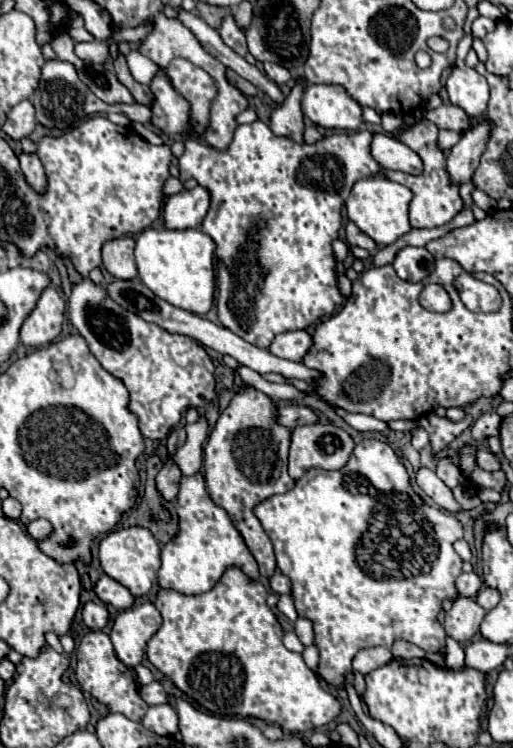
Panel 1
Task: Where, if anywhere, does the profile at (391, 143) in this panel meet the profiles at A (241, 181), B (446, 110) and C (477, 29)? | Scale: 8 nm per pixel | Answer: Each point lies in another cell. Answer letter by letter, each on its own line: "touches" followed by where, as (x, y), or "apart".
A: touches (372, 154)
B: apart
C: apart

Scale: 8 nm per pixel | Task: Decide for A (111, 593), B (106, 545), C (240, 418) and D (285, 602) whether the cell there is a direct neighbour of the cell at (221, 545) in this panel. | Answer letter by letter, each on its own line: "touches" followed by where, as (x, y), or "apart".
A: apart
B: touches (160, 563)
C: touches (231, 522)
D: apart

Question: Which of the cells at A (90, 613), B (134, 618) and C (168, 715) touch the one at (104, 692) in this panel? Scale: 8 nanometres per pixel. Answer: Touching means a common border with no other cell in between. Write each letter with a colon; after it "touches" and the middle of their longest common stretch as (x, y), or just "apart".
A: touches (94, 630)
B: touches (116, 654)
C: touches (144, 714)

